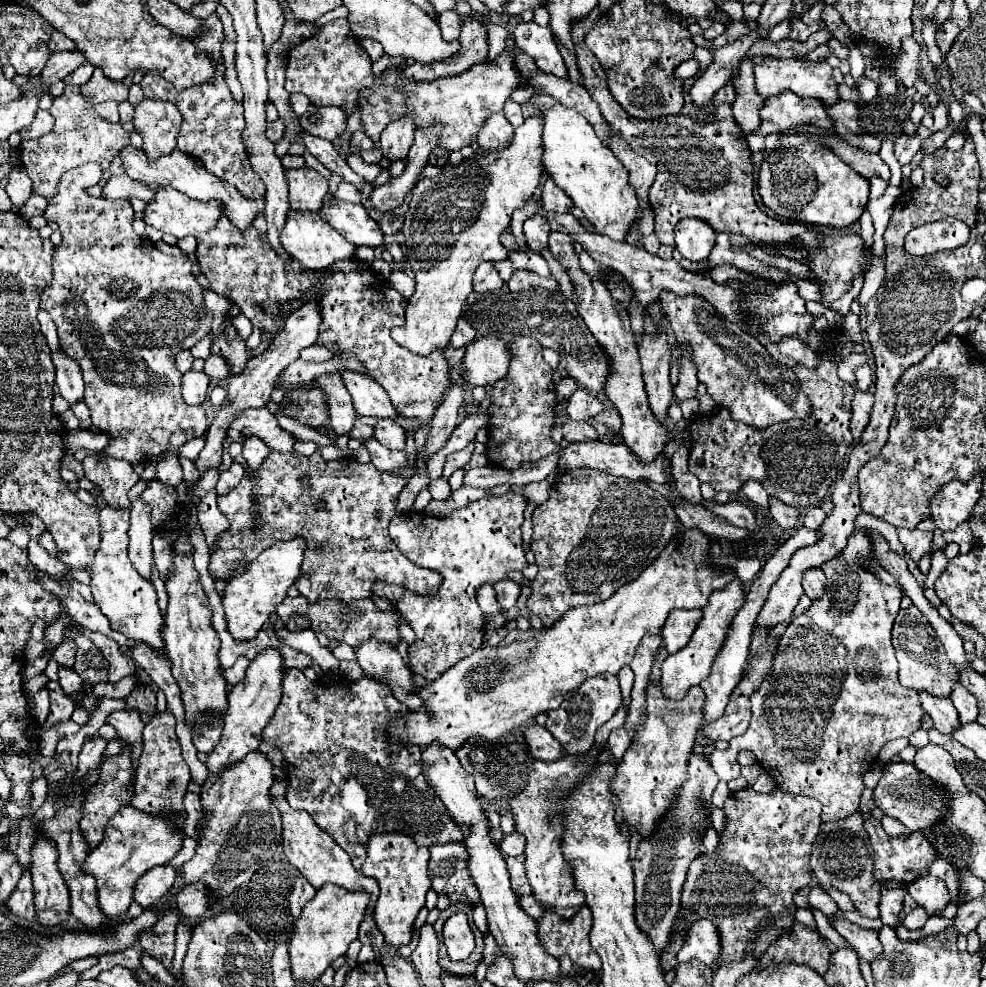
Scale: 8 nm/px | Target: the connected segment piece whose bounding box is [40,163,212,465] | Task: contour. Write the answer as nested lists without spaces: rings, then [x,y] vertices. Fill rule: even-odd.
[[[84,163],[64,173],[56,195],[48,199],[44,217],[58,225],[62,243],[54,251],[54,279],[50,287],[44,289],[40,307],[52,315],[62,349],[68,351],[82,369],[86,383],[84,401],[90,407],[92,425],[114,435],[114,443],[104,451],[136,465],[164,451],[174,451],[192,437],[206,433],[204,407],[188,405],[182,399],[182,373],[176,369],[174,357],[210,333],[212,317],[204,307],[202,287],[192,275],[192,263],[182,257],[164,255],[152,241],[132,231],[134,211],[128,199],[112,201],[86,193],[86,189],[98,185],[100,179],[100,165]]]

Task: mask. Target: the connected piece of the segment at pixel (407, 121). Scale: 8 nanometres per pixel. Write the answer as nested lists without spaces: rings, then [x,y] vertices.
[[[402,117],[392,121],[380,135],[380,149],[388,159],[402,159],[408,155],[410,145],[414,141],[416,123],[412,123],[412,117]]]

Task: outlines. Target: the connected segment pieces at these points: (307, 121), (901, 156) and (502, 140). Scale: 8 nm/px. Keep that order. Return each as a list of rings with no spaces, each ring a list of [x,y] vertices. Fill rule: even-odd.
[[[310,107],[300,117],[300,125],[316,137],[336,141],[348,127],[348,113],[344,107]]]
[[[918,127],[916,137],[902,135],[902,137],[894,143],[894,155],[896,155],[896,159],[900,161],[900,165],[908,165],[908,163],[914,159],[914,155],[920,151],[922,141],[924,141],[930,133],[932,133],[932,131],[926,129],[926,127]]]
[[[504,111],[494,113],[494,115],[490,115],[486,119],[482,129],[478,131],[478,145],[482,149],[506,147],[510,143],[510,139],[512,139],[512,131],[514,131],[514,127],[504,117]]]

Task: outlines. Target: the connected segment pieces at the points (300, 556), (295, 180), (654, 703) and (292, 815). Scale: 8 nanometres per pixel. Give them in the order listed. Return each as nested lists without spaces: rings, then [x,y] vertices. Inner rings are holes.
[[[294,537],[286,543],[274,543],[272,547],[264,549],[254,563],[248,565],[248,569],[226,585],[226,595],[224,595],[224,611],[226,611],[226,621],[228,621],[228,631],[236,641],[244,639],[254,639],[262,625],[268,621],[268,615],[276,611],[278,603],[284,601],[286,591],[294,585],[294,581],[300,575],[300,565],[304,561],[304,551],[306,551],[306,541],[304,537]]]
[[[308,167],[288,169],[286,177],[290,185],[290,207],[296,211],[318,211],[328,193],[328,181]]]
[[[650,685],[646,697],[646,721],[638,727],[636,739],[632,739],[632,745],[622,757],[610,785],[620,803],[620,819],[628,823],[630,831],[638,829],[642,837],[648,837],[650,831],[654,831],[656,819],[668,811],[668,799],[672,799],[672,795],[676,795],[676,787],[688,779],[688,755],[696,743],[696,731],[704,719],[704,691],[700,687],[692,687],[684,701],[668,701],[662,699],[660,687]]]
[[[274,799],[280,815],[282,815],[282,847],[284,847],[284,855],[288,857],[288,861],[314,885],[318,890],[324,883],[334,883],[340,885],[348,891],[364,891],[370,895],[370,903],[368,903],[368,911],[361,923],[358,931],[358,940],[360,943],[370,943],[370,945],[378,945],[378,947],[386,947],[384,935],[378,931],[372,915],[374,915],[374,905],[376,905],[376,893],[378,893],[378,883],[374,877],[366,877],[362,871],[356,871],[352,867],[352,861],[348,857],[348,853],[334,843],[334,839],[324,833],[306,811],[296,811],[288,805],[286,799]]]

